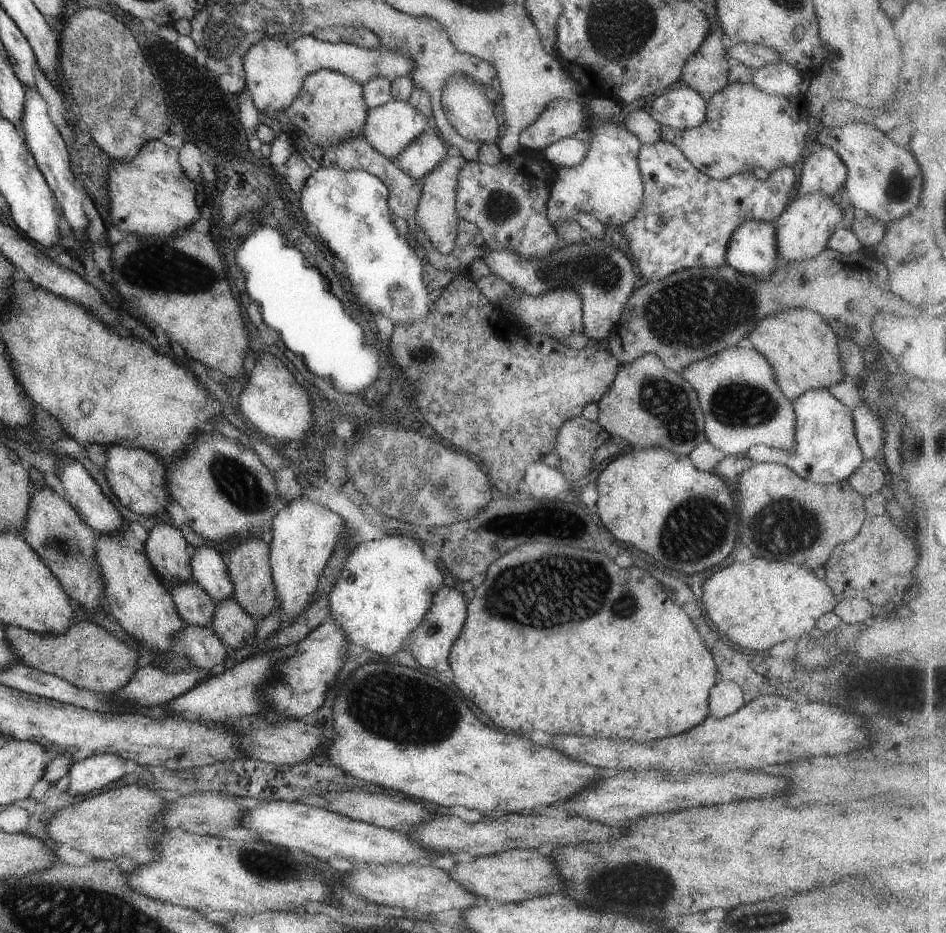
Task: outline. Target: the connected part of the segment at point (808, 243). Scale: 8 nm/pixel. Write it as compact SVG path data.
M805 194L789 202L775 222L777 257L781 263L813 258L825 249L829 236L840 227L842 212L823 194Z

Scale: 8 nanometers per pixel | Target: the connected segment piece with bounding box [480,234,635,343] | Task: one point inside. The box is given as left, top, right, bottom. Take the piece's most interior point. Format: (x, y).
(602, 276)

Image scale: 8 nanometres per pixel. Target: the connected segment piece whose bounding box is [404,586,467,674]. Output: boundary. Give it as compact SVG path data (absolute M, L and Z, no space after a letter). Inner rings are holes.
M437 588L431 596L429 610L425 610L423 620L419 620L419 626L415 626L410 634L407 634L404 647L409 650L408 659L414 659L420 668L445 672L448 674L448 653L459 635L466 618L467 594L459 594L453 588Z

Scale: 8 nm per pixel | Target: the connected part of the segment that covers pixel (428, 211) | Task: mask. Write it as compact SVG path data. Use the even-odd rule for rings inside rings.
M451 152L423 178L419 207L414 220L415 224L427 235L431 245L441 254L449 253L454 246L458 215L456 210L457 172L464 160L455 152Z

